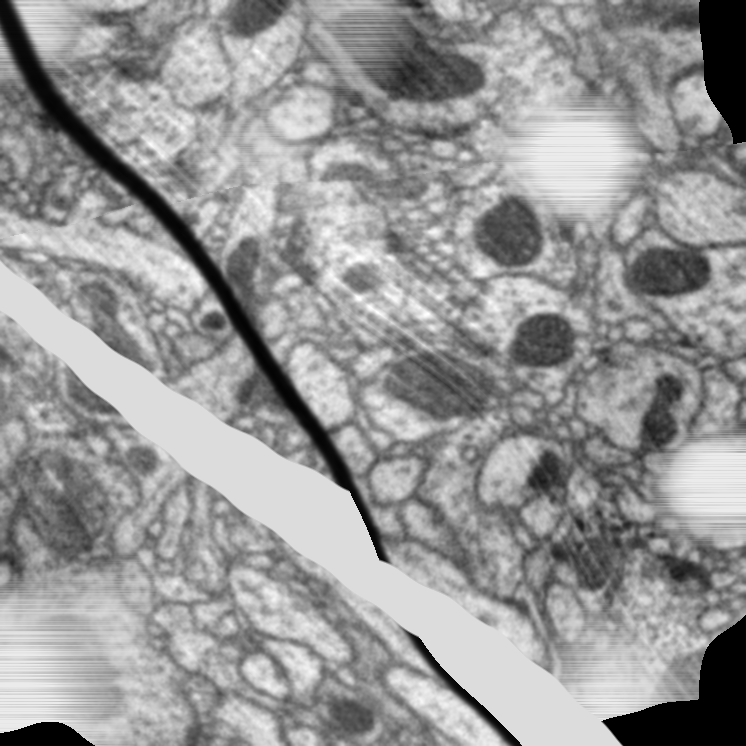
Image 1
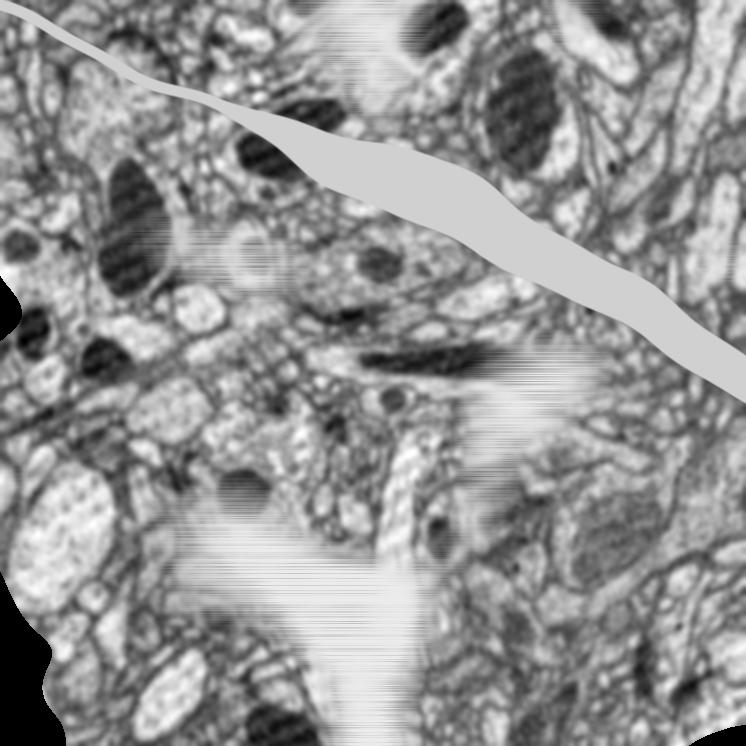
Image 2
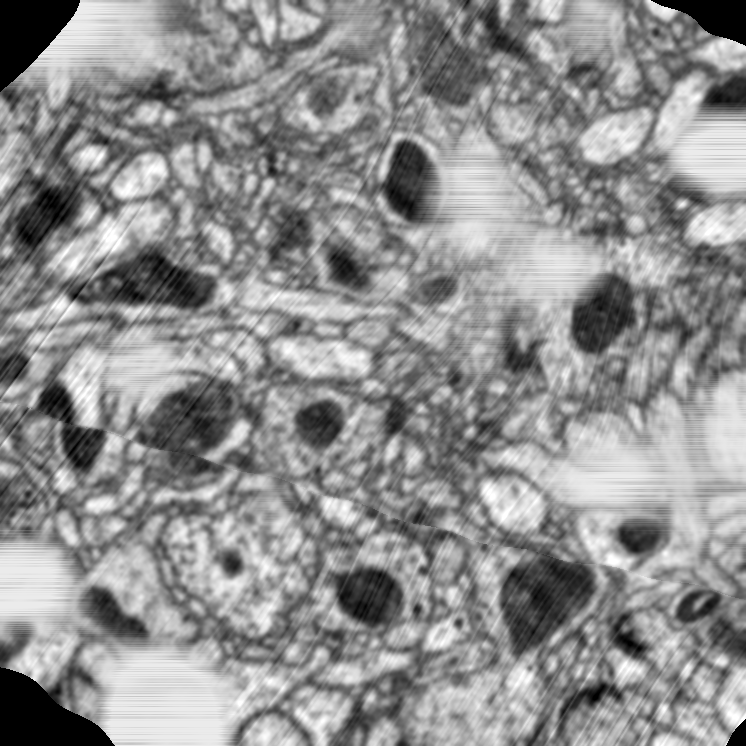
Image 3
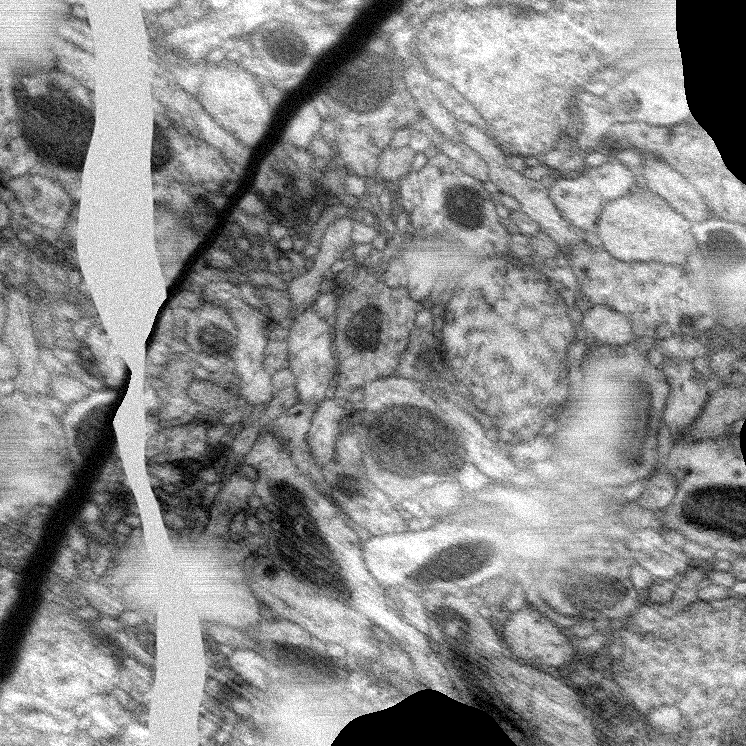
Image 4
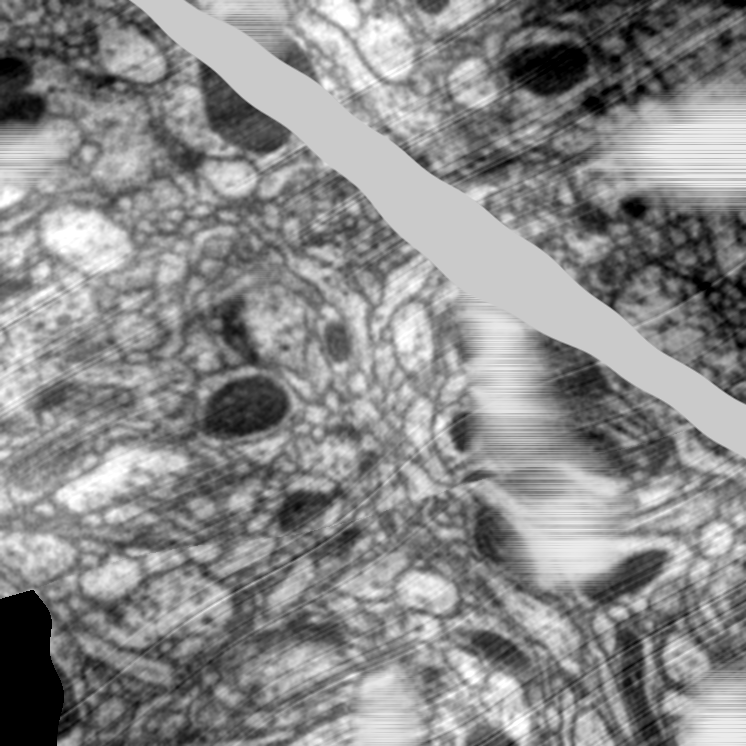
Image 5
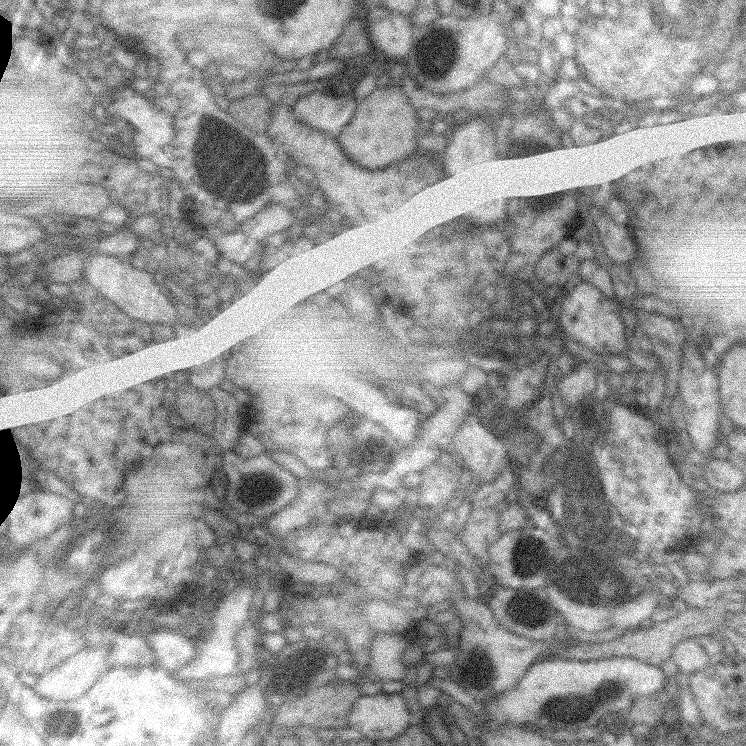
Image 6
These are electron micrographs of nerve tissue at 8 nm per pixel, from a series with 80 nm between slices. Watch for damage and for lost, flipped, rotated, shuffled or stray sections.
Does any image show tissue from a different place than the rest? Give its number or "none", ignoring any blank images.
none

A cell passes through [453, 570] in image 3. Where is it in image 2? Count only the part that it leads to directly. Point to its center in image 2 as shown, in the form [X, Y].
[224, 206]

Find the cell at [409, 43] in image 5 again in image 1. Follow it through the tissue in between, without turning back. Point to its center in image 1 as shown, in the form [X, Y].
[194, 63]

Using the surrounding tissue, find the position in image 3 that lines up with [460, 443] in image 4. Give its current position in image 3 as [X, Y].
[189, 481]

